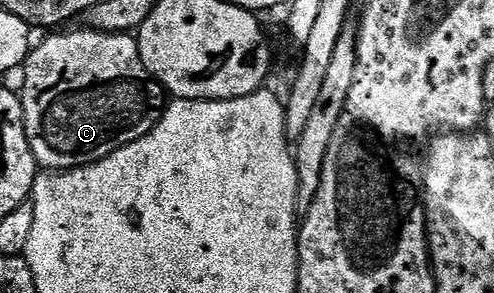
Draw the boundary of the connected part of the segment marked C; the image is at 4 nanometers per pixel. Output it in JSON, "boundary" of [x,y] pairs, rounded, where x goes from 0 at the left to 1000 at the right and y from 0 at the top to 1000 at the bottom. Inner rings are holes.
{"boundary":[[[180,92],[150,99],[144,113],[126,109],[134,106],[117,106],[107,119],[87,123],[93,130],[89,130],[79,154],[75,143],[75,150],[63,164],[49,212],[53,253],[45,263],[45,304],[40,300],[45,389],[49,392],[49,420],[53,423],[53,457],[57,461],[61,512],[65,515],[71,549],[93,584],[160,577],[162,570],[184,563],[202,543],[211,543],[219,529],[227,529],[243,502],[251,502],[259,488],[275,488],[291,461],[306,454],[312,440],[312,427],[328,403],[332,382],[332,341],[328,345],[328,331],[332,334],[332,307],[291,229],[291,215],[283,201],[277,137],[273,137],[265,116],[206,113],[200,99],[184,99]]]}

